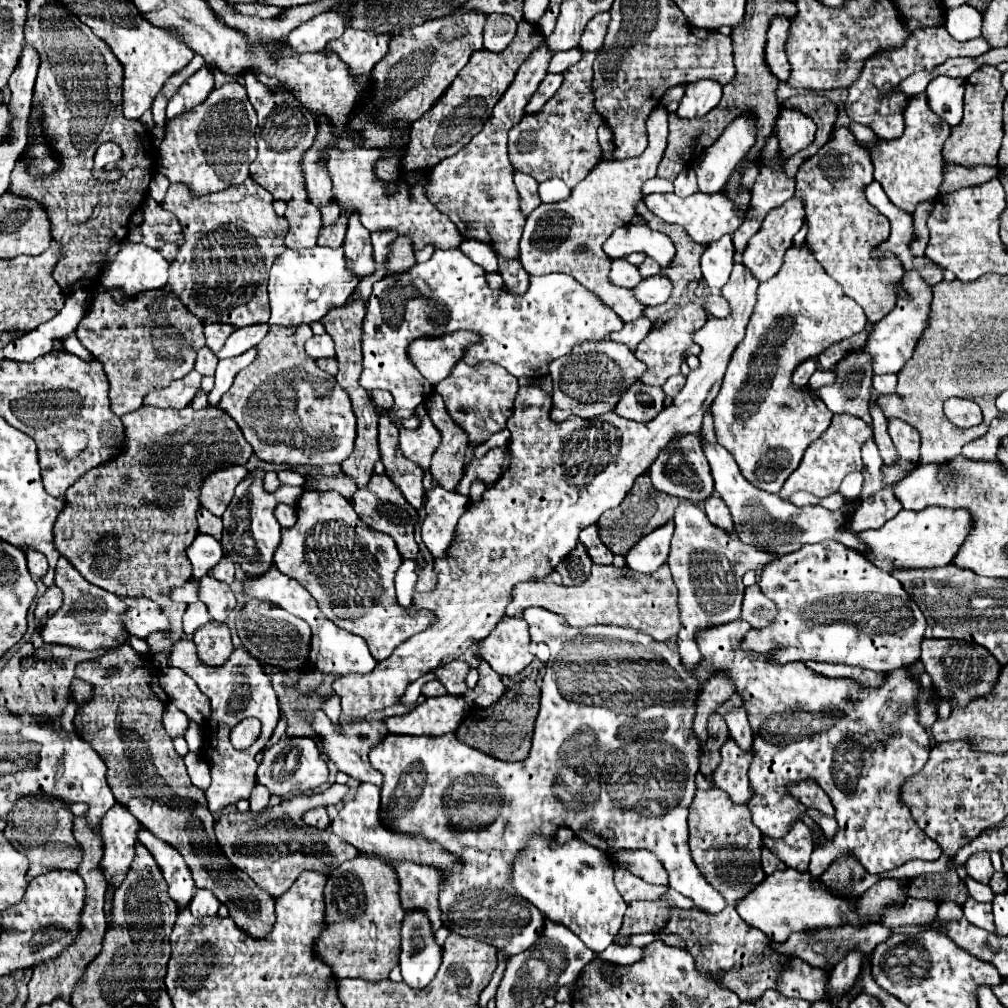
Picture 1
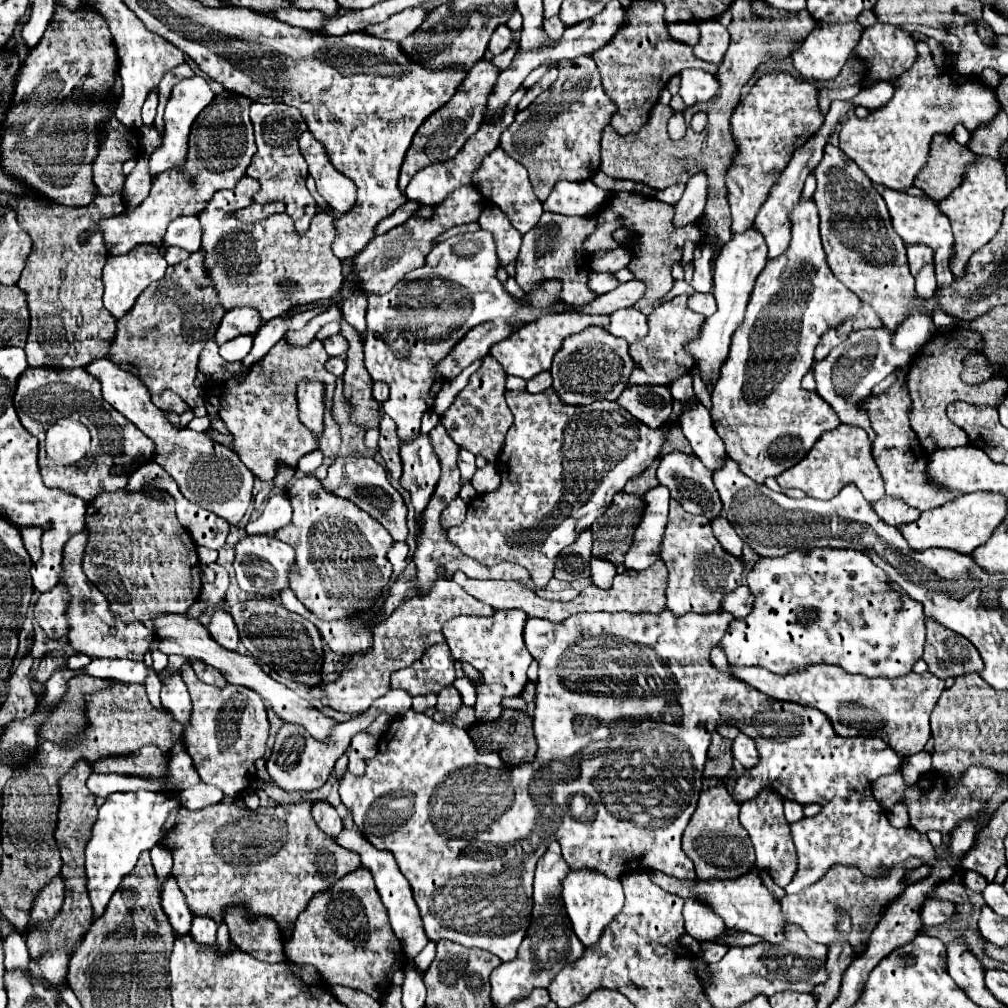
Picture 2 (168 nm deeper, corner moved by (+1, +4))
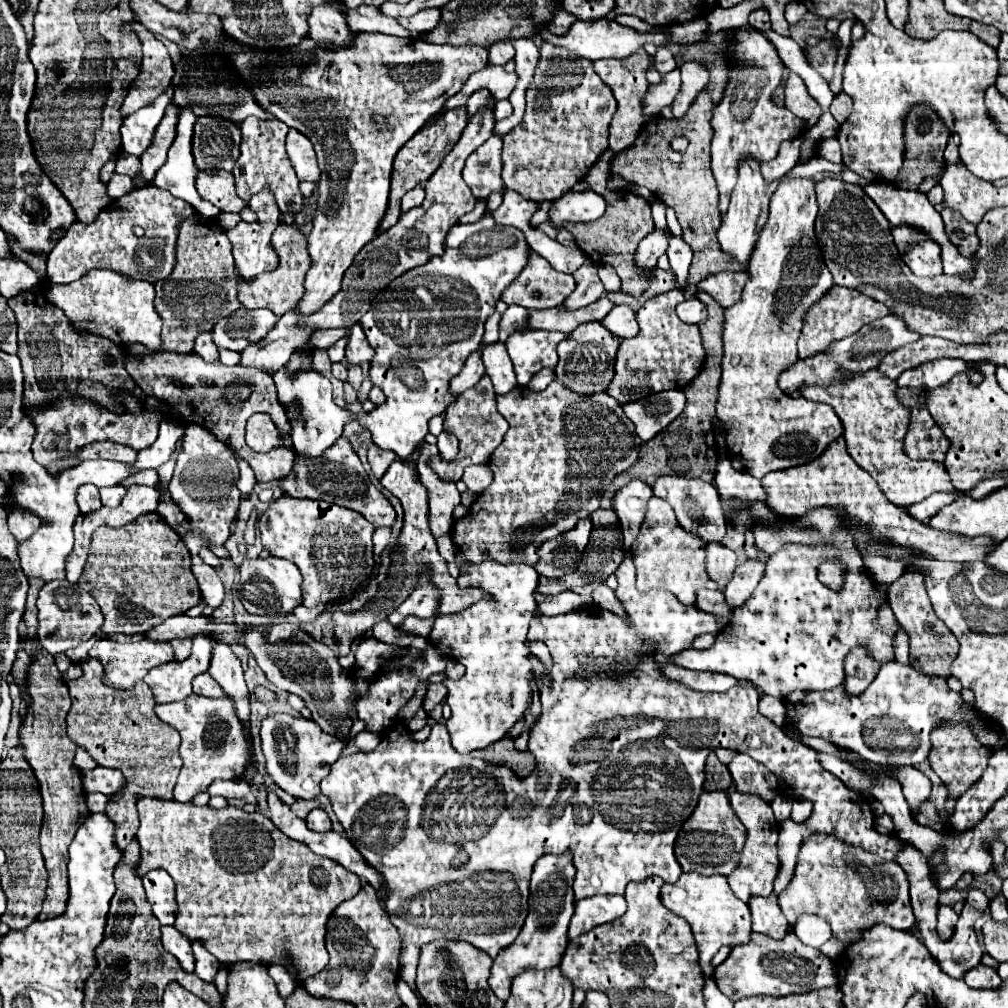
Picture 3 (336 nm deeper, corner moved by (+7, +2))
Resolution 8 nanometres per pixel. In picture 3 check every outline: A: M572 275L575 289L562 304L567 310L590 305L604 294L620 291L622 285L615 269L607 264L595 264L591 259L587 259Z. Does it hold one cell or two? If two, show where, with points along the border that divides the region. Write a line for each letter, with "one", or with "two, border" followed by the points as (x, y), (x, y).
A: two, border (598, 264), (597, 274), (606, 293)

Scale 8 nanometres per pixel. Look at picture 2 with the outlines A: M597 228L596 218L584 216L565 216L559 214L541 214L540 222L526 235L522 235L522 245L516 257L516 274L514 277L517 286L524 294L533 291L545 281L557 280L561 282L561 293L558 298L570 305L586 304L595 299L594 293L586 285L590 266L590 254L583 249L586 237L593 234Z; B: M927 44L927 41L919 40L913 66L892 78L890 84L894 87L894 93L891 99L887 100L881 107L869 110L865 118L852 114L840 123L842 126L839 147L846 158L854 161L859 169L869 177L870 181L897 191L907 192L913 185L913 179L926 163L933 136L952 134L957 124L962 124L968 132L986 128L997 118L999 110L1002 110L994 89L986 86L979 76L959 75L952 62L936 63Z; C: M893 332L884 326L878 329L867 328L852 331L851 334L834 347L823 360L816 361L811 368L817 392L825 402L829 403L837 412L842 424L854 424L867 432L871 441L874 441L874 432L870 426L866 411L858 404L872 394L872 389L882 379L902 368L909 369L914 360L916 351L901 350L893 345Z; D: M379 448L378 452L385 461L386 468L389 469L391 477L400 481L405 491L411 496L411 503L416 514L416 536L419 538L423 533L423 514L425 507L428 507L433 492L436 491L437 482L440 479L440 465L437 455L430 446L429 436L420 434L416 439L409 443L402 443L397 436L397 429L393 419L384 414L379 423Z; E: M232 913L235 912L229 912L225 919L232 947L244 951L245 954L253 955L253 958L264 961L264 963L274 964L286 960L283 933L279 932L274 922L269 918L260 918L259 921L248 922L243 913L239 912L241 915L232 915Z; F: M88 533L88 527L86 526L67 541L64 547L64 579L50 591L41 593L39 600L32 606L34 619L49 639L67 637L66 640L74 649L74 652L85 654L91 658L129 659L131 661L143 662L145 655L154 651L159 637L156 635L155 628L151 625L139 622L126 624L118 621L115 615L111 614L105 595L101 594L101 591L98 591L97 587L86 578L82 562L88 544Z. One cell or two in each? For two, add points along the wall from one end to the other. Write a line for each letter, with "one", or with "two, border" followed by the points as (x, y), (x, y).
A: one
B: one
C: one
D: two, border (402, 443), (399, 446), (401, 462), (400, 480)
E: one
F: two, border (61, 582), (71, 593), (66, 614), (70, 625), (67, 636)

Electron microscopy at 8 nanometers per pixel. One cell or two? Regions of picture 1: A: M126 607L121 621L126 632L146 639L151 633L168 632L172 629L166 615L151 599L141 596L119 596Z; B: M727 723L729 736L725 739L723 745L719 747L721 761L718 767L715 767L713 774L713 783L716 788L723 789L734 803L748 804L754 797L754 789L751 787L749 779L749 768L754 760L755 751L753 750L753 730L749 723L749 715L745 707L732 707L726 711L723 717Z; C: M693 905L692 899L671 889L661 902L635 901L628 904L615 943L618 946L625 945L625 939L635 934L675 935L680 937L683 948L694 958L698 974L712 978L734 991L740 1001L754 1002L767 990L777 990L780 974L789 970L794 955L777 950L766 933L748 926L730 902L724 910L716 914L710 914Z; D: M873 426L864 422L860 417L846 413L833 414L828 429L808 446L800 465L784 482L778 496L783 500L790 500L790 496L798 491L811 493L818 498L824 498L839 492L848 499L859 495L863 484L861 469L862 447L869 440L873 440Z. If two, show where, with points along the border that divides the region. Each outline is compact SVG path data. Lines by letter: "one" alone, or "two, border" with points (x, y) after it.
A: one
B: two, border (728, 736), (744, 749), (752, 750)
C: two, border (692, 906), (681, 908), (671, 905), (667, 909), (668, 917), (656, 931), (657, 933)
D: two, border (860, 472), (850, 472), (839, 484), (839, 491)

